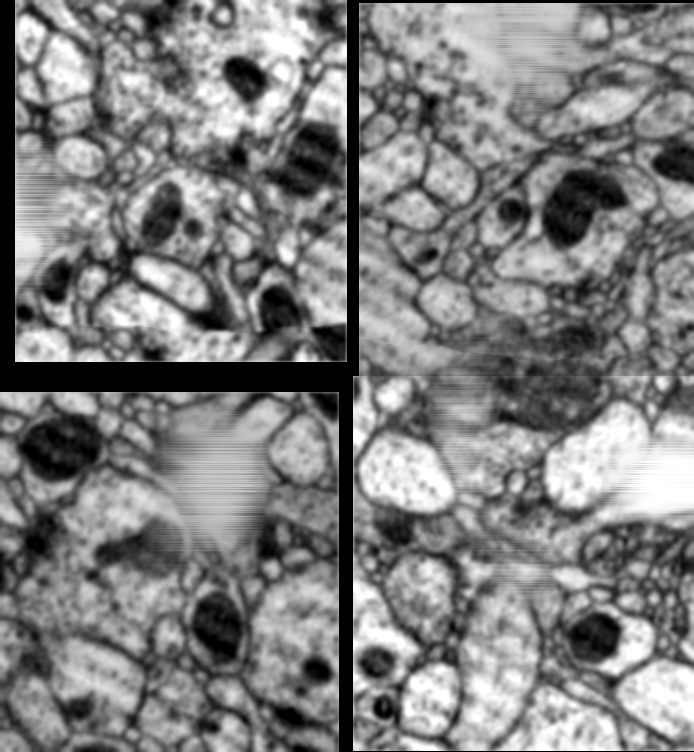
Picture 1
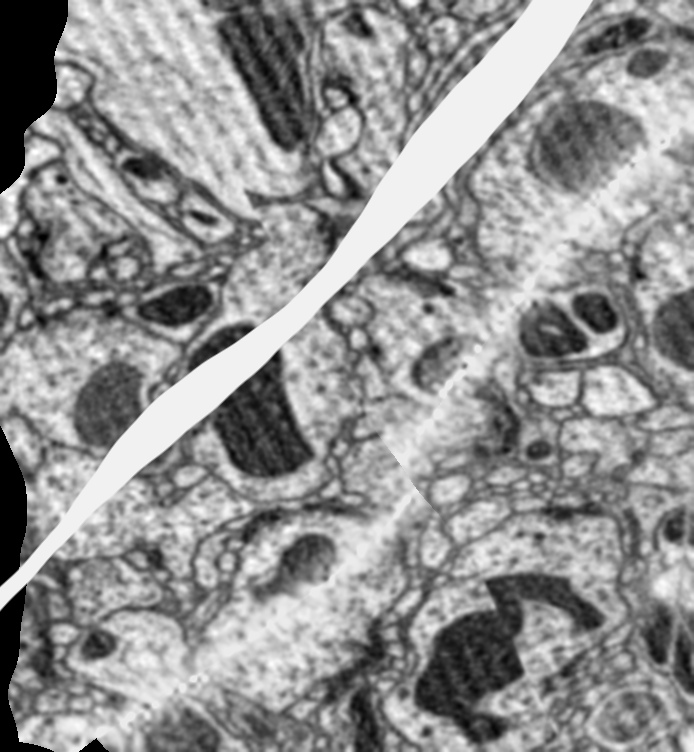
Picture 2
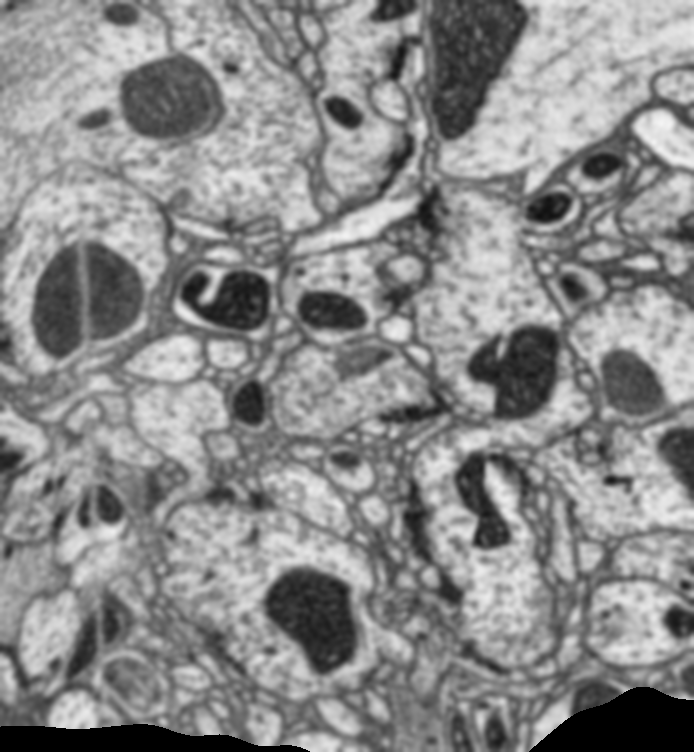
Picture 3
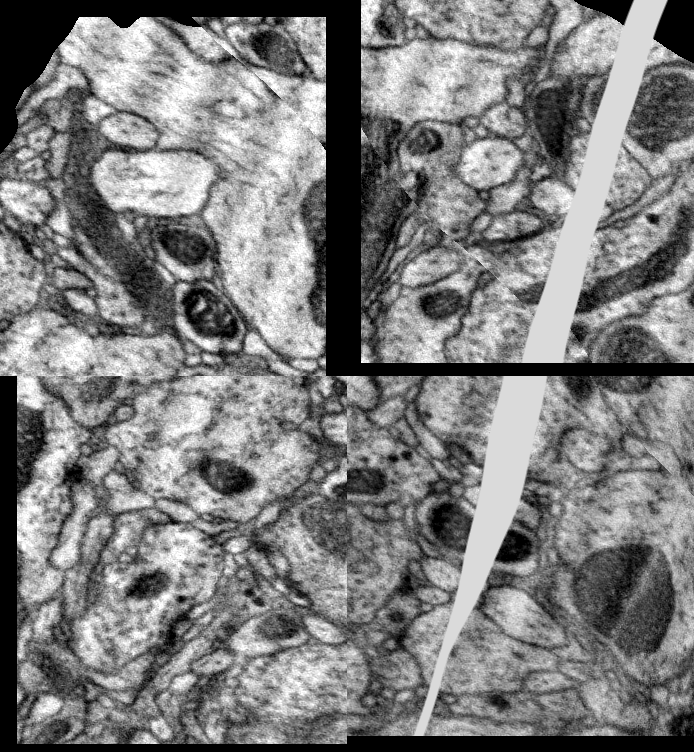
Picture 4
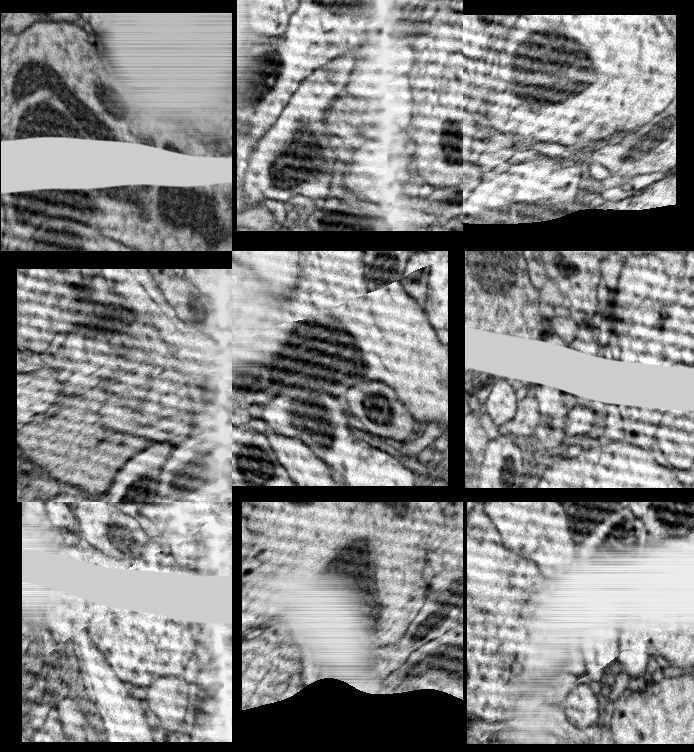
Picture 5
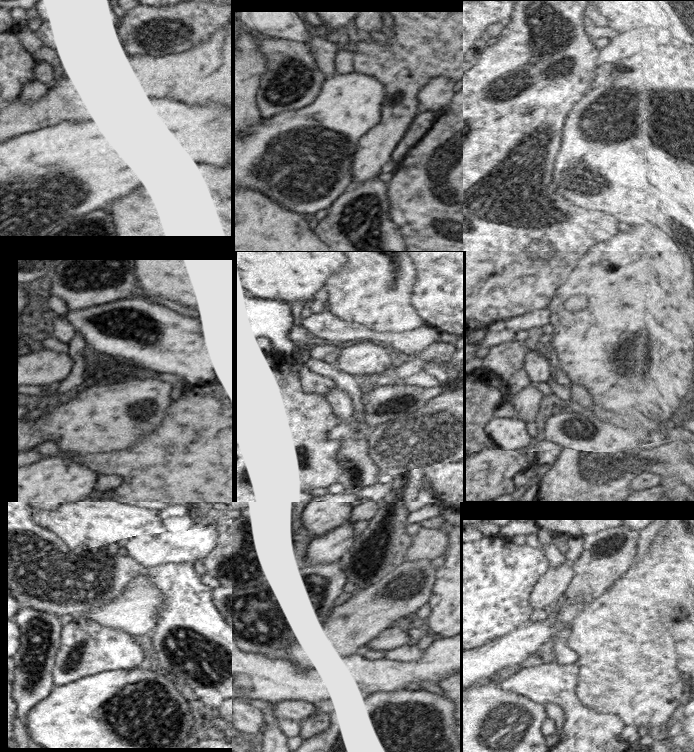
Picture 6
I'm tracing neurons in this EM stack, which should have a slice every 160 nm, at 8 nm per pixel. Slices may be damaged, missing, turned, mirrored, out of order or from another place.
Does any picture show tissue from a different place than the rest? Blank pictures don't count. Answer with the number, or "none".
1

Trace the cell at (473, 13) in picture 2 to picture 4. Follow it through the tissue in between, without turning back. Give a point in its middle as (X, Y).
(552, 195)

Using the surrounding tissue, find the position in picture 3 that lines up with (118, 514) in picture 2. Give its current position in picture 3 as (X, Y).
(650, 482)

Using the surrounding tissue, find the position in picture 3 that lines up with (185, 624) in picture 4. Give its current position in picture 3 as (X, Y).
(432, 508)

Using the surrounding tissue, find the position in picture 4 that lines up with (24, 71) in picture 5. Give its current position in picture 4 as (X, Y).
(493, 353)

